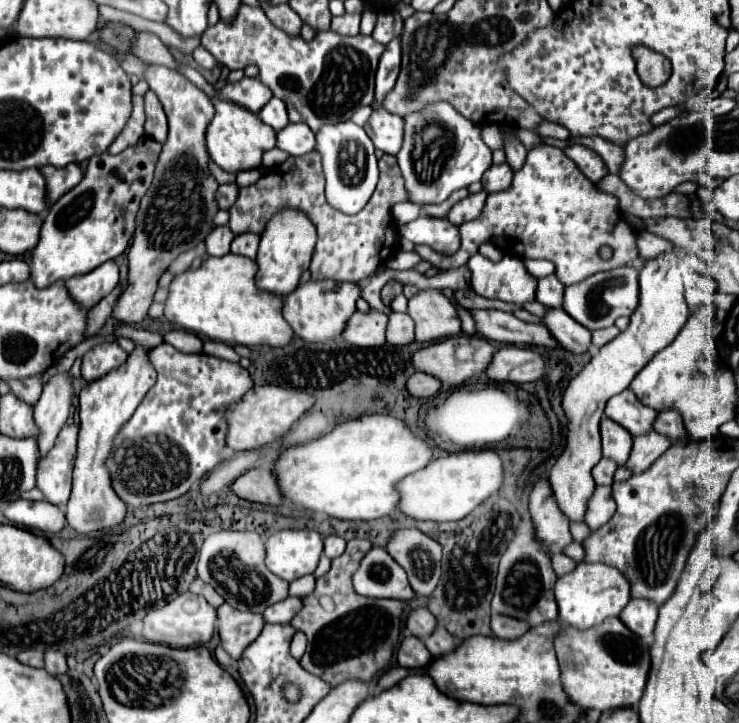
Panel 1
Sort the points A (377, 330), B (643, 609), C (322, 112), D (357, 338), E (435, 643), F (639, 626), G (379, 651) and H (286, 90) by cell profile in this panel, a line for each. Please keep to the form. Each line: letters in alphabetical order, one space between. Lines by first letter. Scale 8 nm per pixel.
A D
B F
C H
E
G

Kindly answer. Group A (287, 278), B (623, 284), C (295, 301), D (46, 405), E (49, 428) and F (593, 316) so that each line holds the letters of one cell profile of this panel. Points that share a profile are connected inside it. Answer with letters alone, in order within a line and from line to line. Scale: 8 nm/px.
A
B F
C
D E

